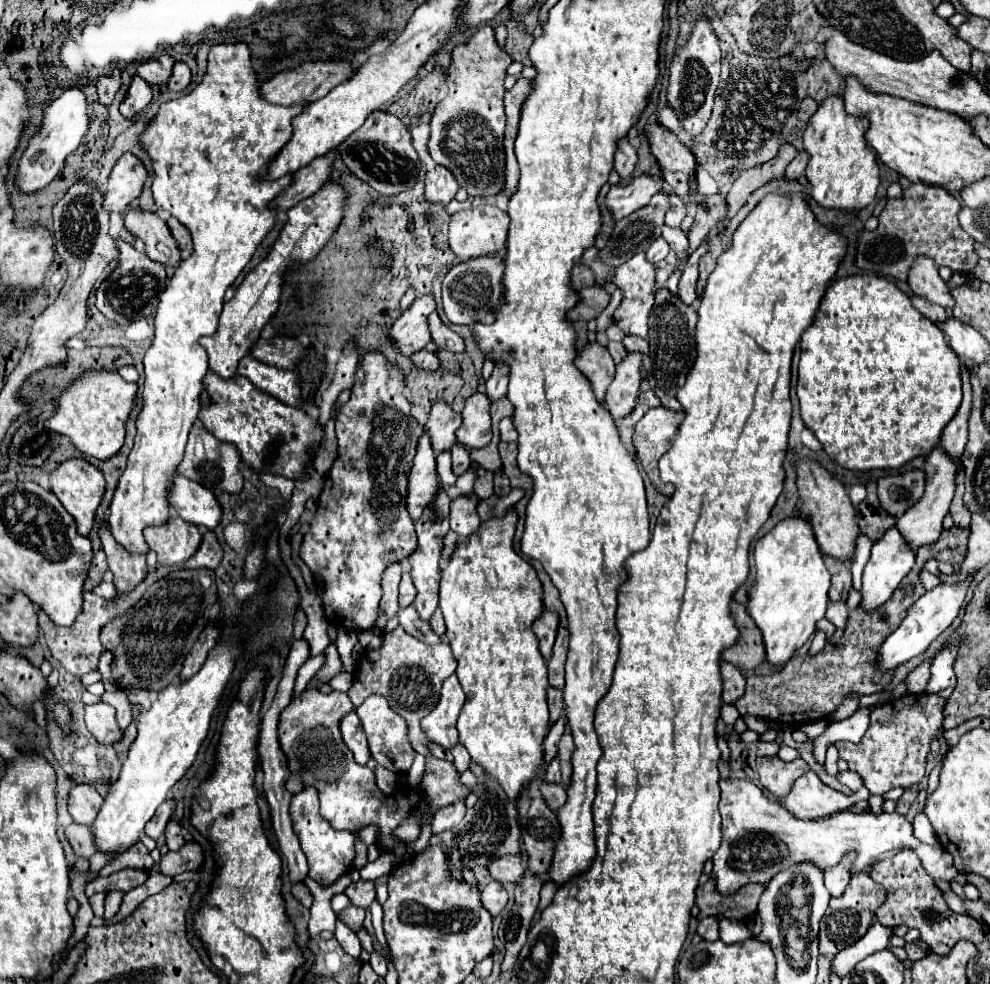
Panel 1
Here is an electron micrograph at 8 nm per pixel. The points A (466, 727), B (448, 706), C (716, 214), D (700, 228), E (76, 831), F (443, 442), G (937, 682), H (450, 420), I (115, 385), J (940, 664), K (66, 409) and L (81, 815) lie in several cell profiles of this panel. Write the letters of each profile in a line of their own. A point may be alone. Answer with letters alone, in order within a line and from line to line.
A
B
C D
E
F H
G J
I K
L

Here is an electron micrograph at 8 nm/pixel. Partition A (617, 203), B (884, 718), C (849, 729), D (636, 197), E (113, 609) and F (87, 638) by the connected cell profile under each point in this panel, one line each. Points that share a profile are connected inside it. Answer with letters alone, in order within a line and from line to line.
A D
B
C
E F

